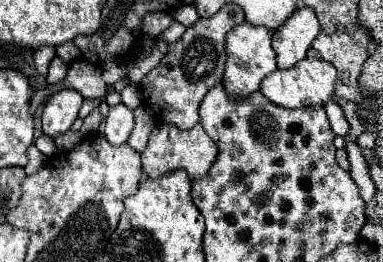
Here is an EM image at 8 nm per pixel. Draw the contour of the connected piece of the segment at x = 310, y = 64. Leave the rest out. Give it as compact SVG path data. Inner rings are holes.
M304 57L290 69L276 69L264 81L260 91L276 105L298 109L298 107L312 107L314 101L328 101L334 97L334 83L336 83L336 69L328 65L328 61L320 57Z

